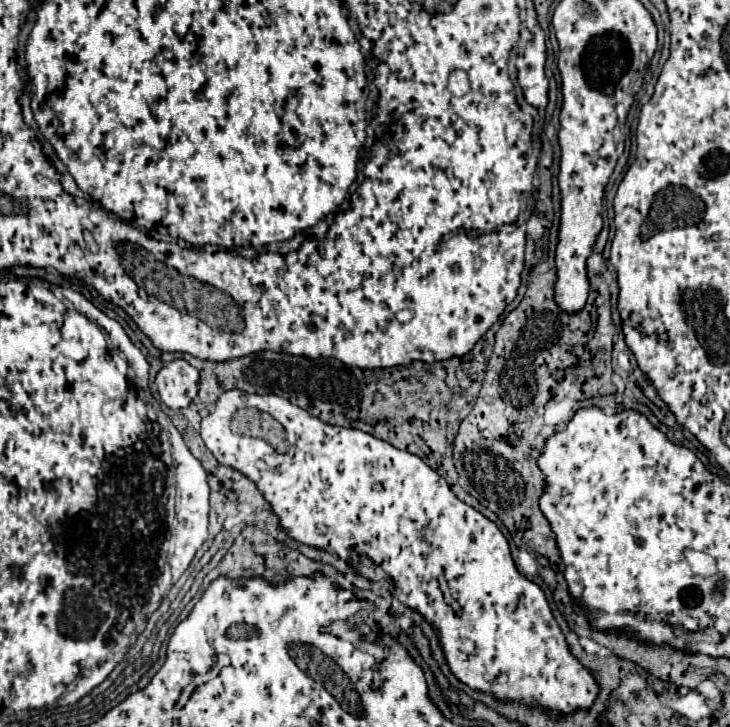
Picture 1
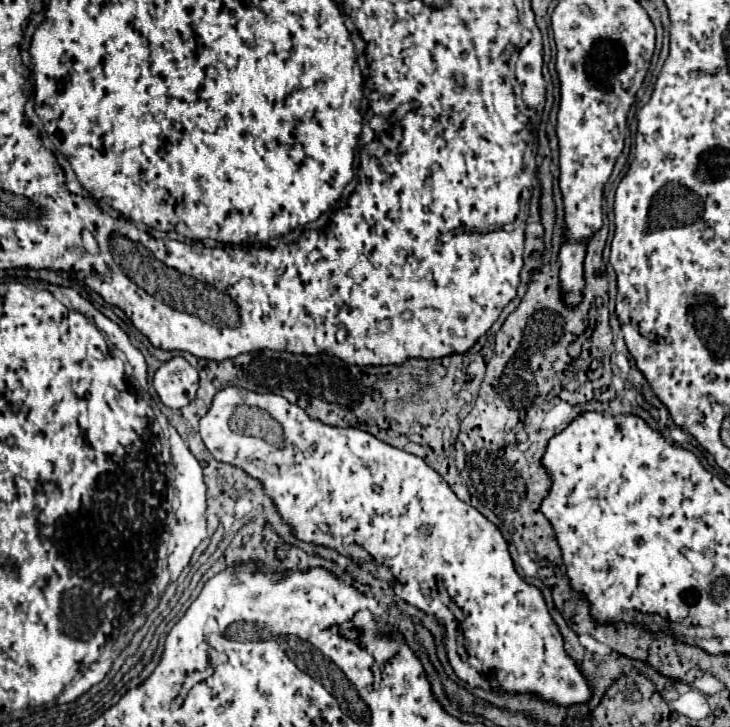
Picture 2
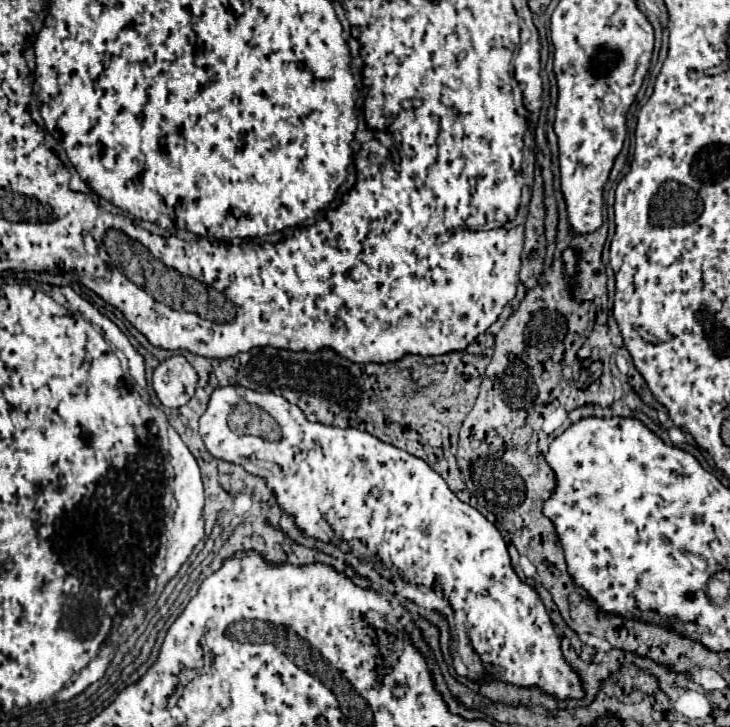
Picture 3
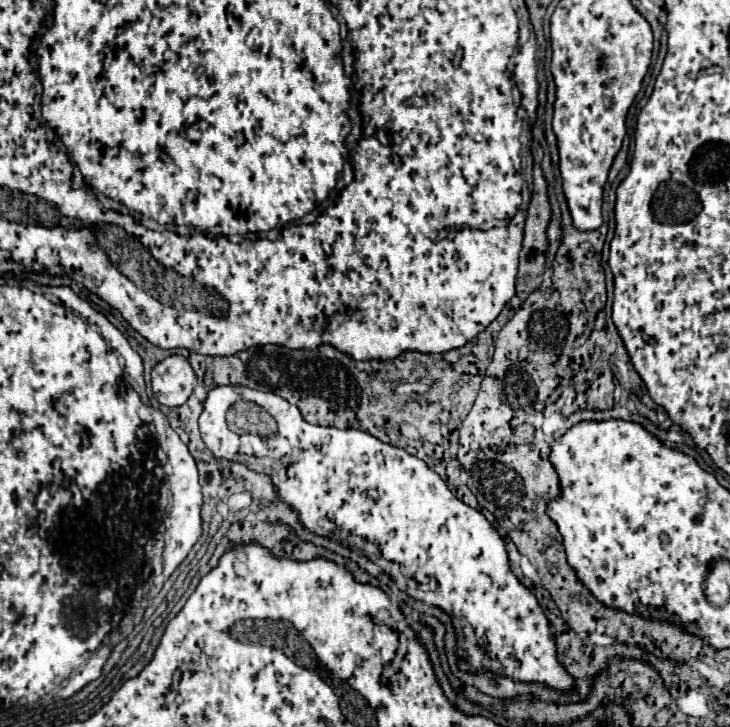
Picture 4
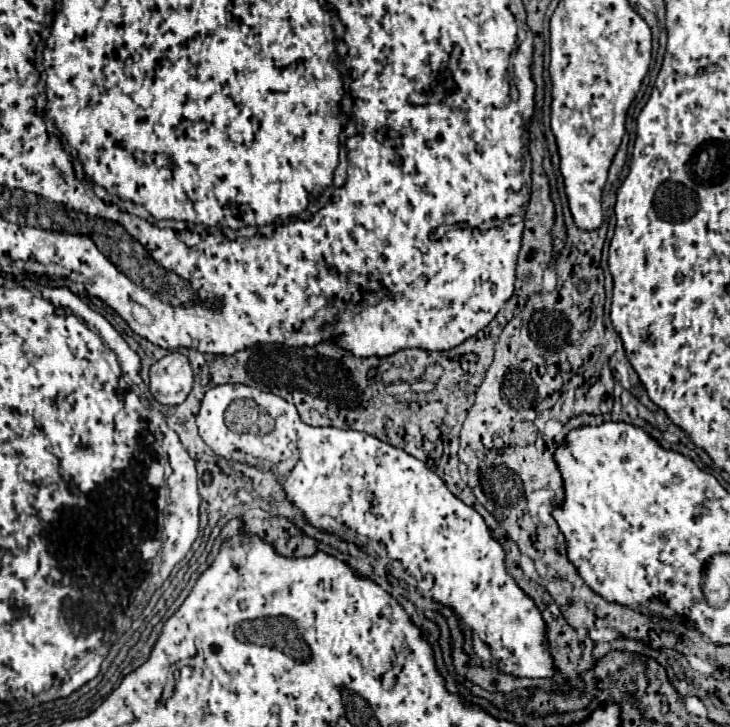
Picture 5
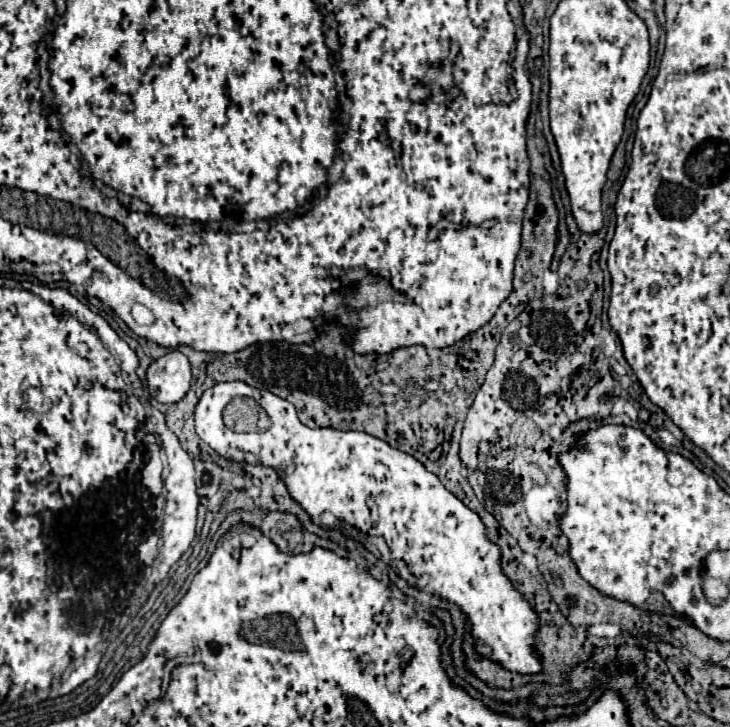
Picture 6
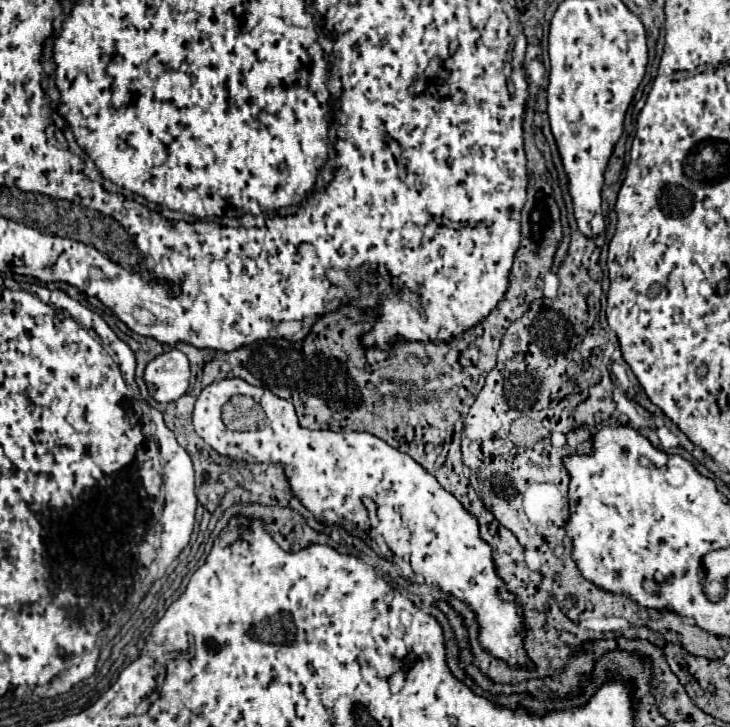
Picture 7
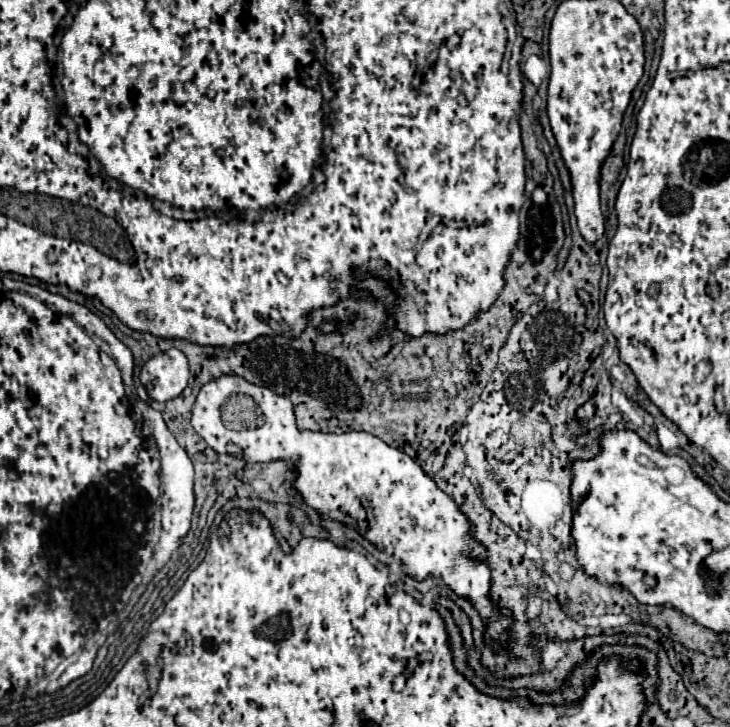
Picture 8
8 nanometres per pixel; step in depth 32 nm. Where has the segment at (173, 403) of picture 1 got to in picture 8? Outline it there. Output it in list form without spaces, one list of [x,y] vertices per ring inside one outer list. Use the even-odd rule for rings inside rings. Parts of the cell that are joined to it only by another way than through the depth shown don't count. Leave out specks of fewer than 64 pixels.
[[[170,348],[168,352],[160,352],[150,358],[140,372],[140,380],[146,386],[148,396],[156,402],[178,398],[188,386],[188,378],[188,360],[176,348]]]

